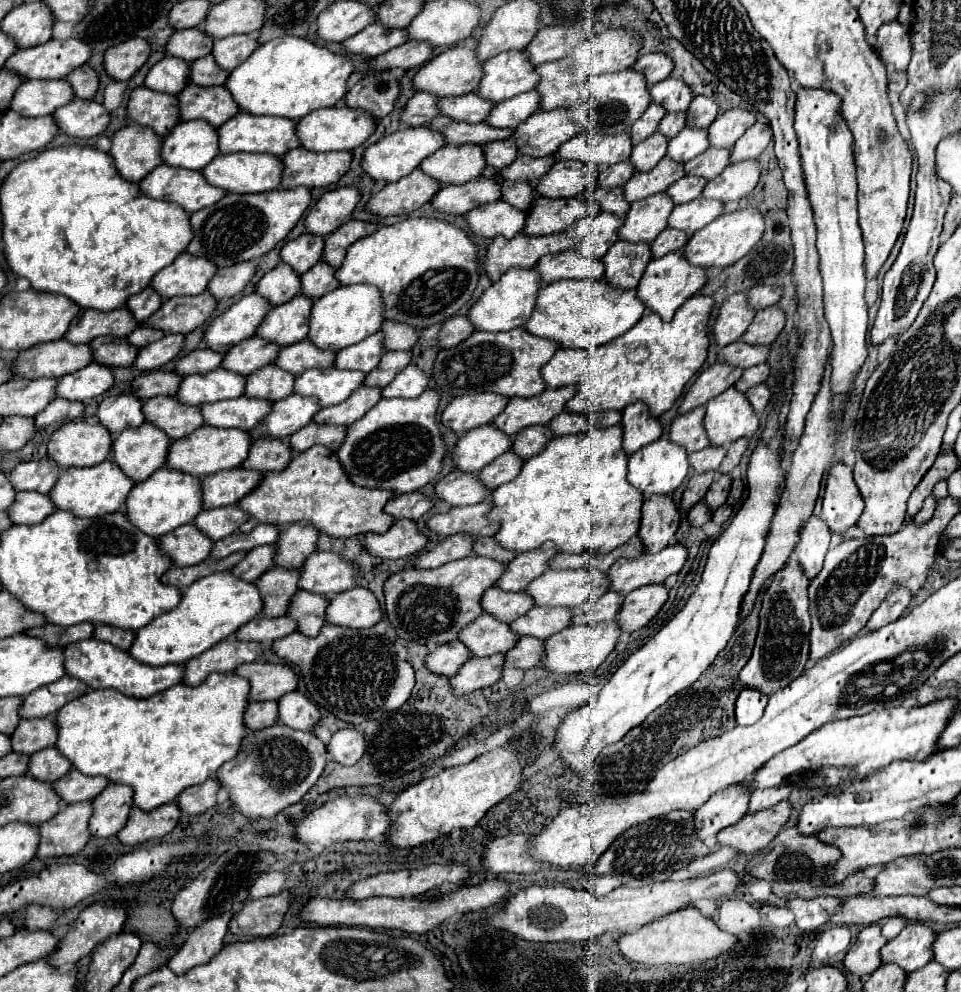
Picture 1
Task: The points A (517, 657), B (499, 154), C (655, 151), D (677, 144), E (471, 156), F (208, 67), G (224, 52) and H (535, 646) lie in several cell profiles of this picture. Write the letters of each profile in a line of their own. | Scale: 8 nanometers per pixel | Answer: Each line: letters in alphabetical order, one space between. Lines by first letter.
A H
B
C
D
E
F
G

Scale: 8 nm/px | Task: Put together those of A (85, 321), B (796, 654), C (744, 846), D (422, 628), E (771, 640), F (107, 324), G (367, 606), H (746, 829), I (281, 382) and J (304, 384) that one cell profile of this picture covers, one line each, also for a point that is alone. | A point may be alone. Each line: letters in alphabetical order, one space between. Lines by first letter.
A F
B E
C H
D
G
I
J

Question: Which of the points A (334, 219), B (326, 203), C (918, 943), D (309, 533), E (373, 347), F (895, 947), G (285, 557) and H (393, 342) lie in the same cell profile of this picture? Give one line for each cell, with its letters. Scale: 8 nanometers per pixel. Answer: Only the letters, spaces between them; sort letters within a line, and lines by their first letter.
A B
C F
D G
E
H

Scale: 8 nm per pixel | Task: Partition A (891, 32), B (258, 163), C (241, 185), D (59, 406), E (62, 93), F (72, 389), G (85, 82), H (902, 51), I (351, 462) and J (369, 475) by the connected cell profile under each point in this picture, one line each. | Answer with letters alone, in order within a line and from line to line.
A H
B C
D
E
F
G
I J

